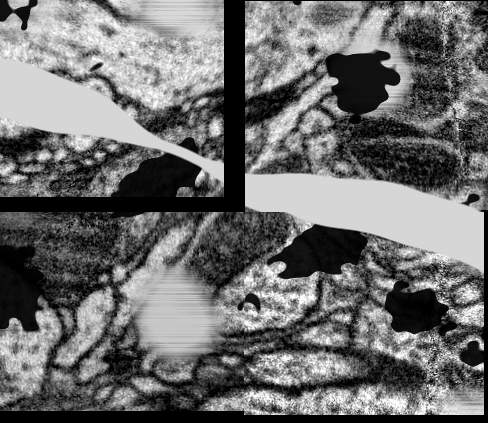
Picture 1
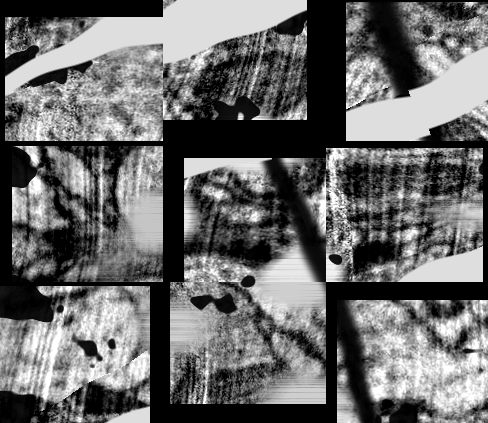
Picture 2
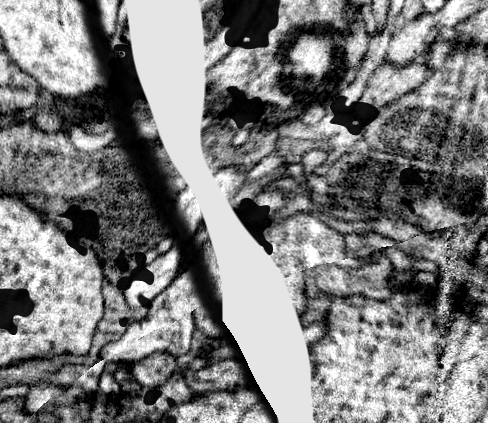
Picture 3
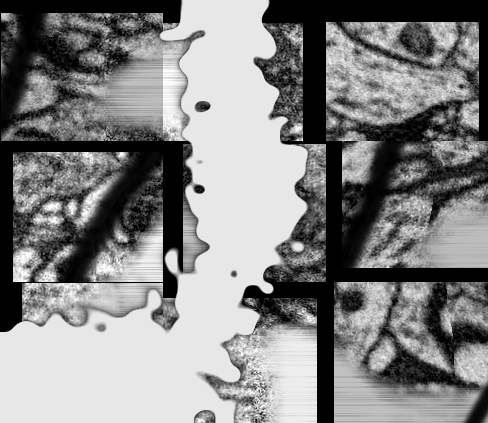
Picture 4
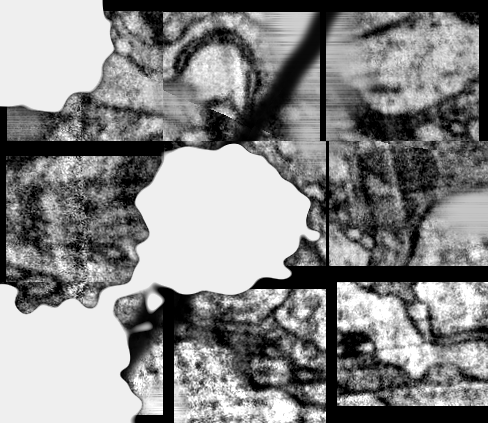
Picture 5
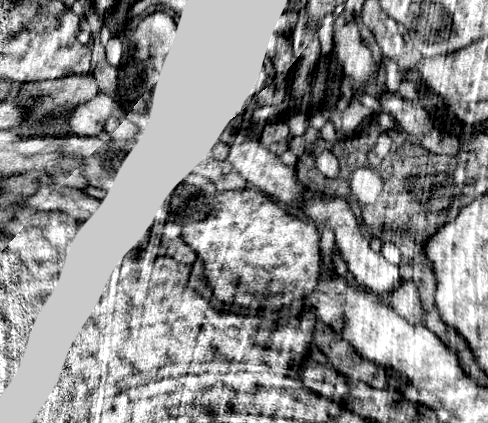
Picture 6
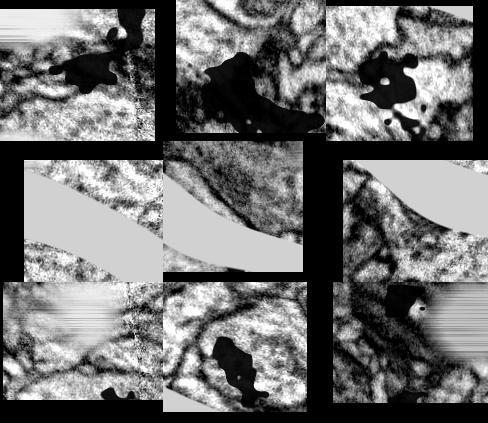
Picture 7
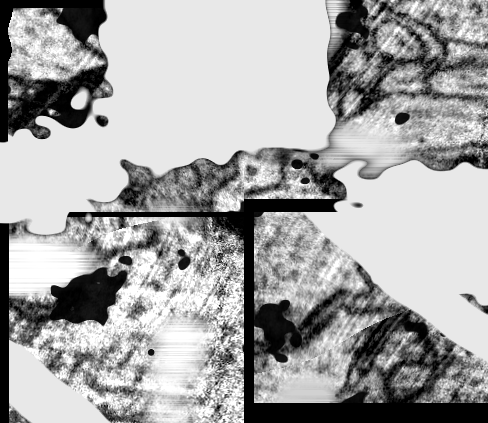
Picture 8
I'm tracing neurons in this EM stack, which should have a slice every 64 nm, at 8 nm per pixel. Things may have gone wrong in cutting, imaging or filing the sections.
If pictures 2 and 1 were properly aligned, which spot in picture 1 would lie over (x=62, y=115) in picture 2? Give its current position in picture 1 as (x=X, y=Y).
(x=435, y=383)

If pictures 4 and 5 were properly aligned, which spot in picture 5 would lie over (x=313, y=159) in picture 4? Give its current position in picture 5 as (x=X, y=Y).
(x=63, y=181)

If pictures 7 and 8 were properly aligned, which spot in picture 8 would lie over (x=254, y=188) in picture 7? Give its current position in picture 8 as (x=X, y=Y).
(x=138, y=175)

